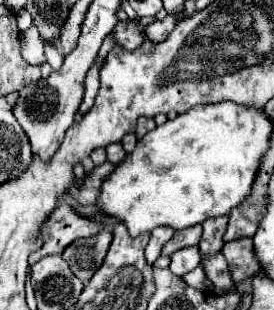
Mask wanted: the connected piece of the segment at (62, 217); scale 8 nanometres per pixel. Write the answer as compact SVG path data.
M61 202L49 216L49 220L43 228L43 246L41 246L41 250L31 254L29 264L35 264L39 258L43 258L47 254L61 254L63 248L67 244L71 244L73 240L93 236L101 228L103 228L101 222L79 216L69 204Z

